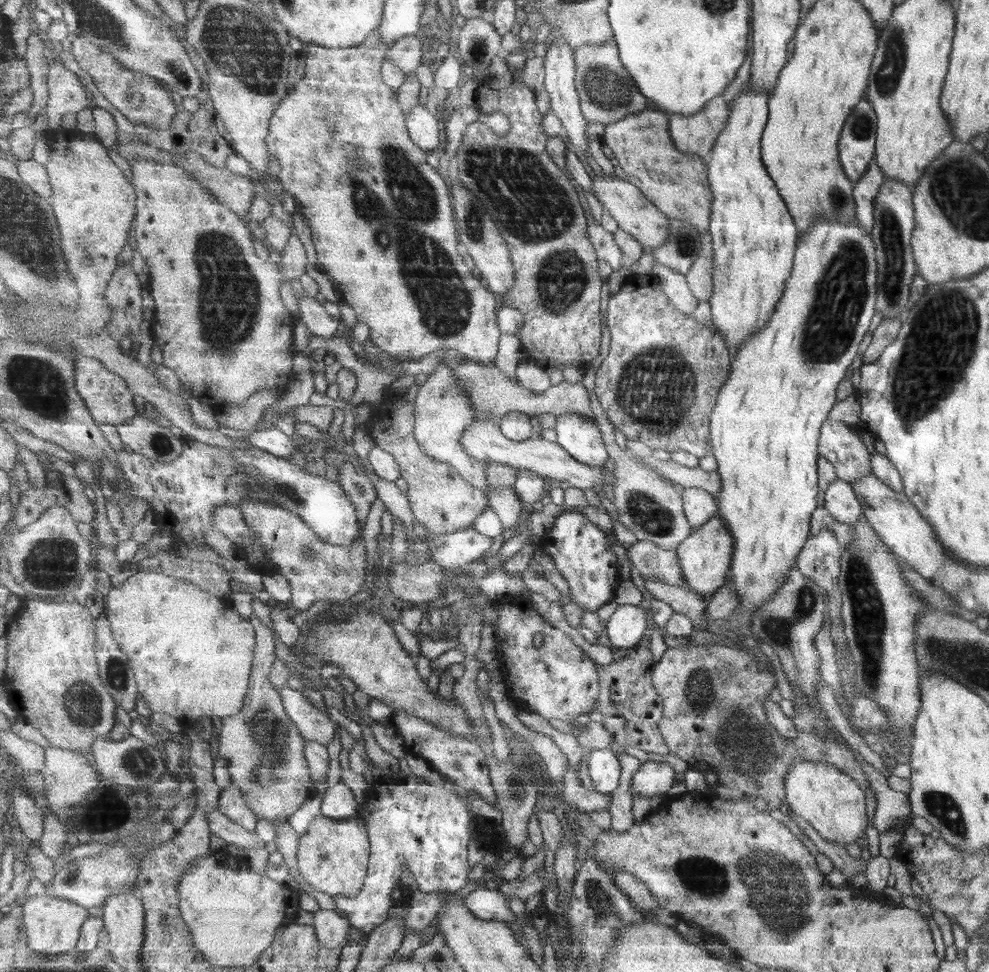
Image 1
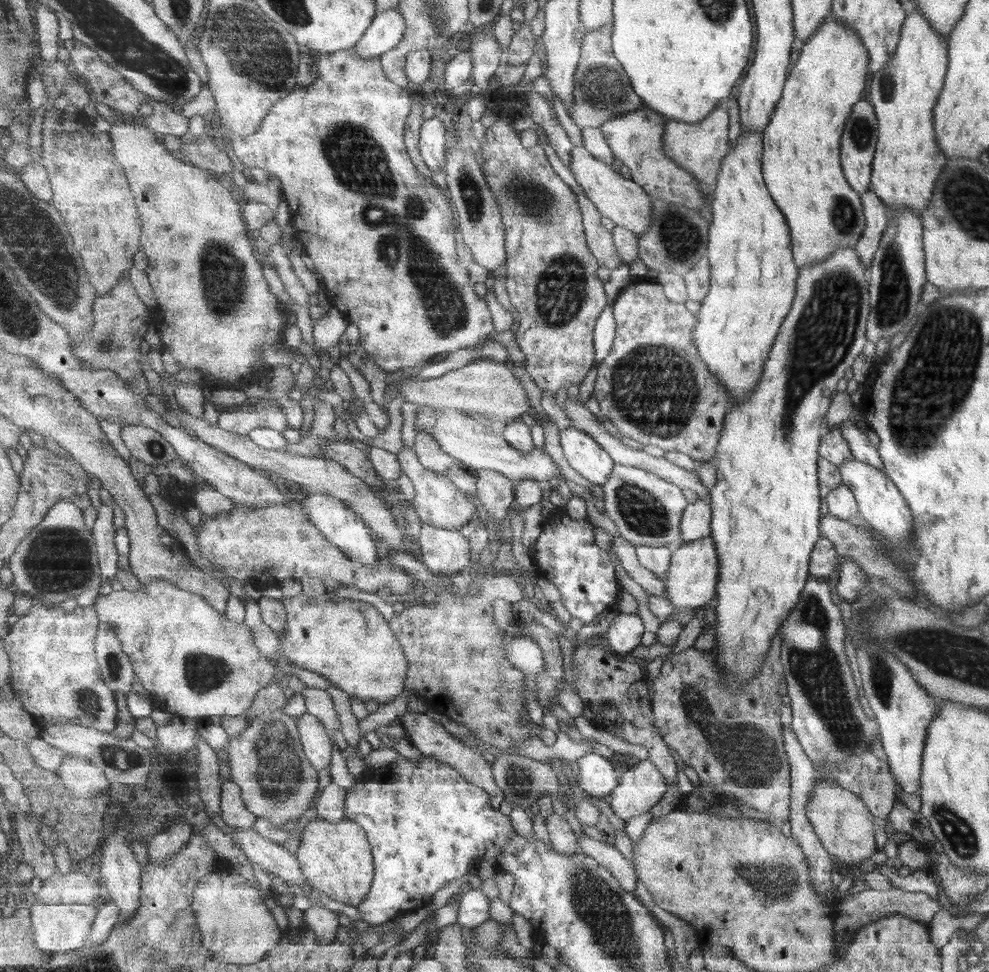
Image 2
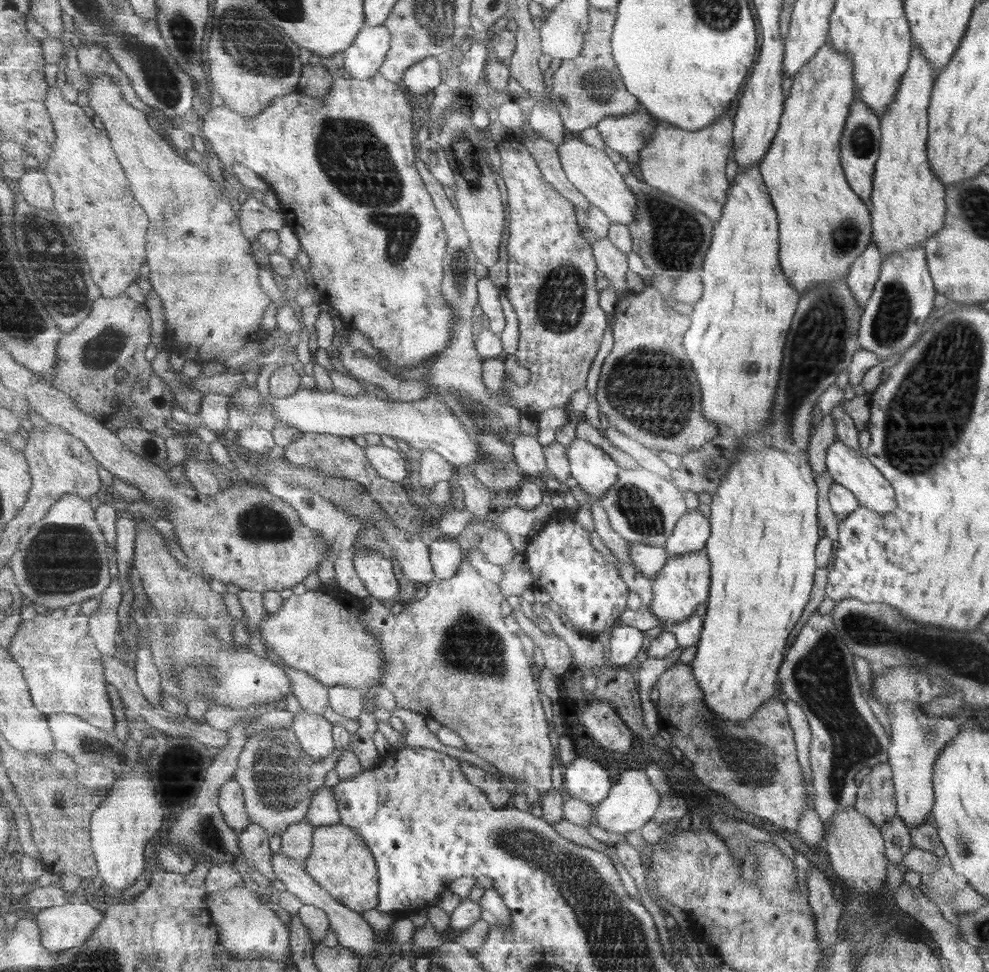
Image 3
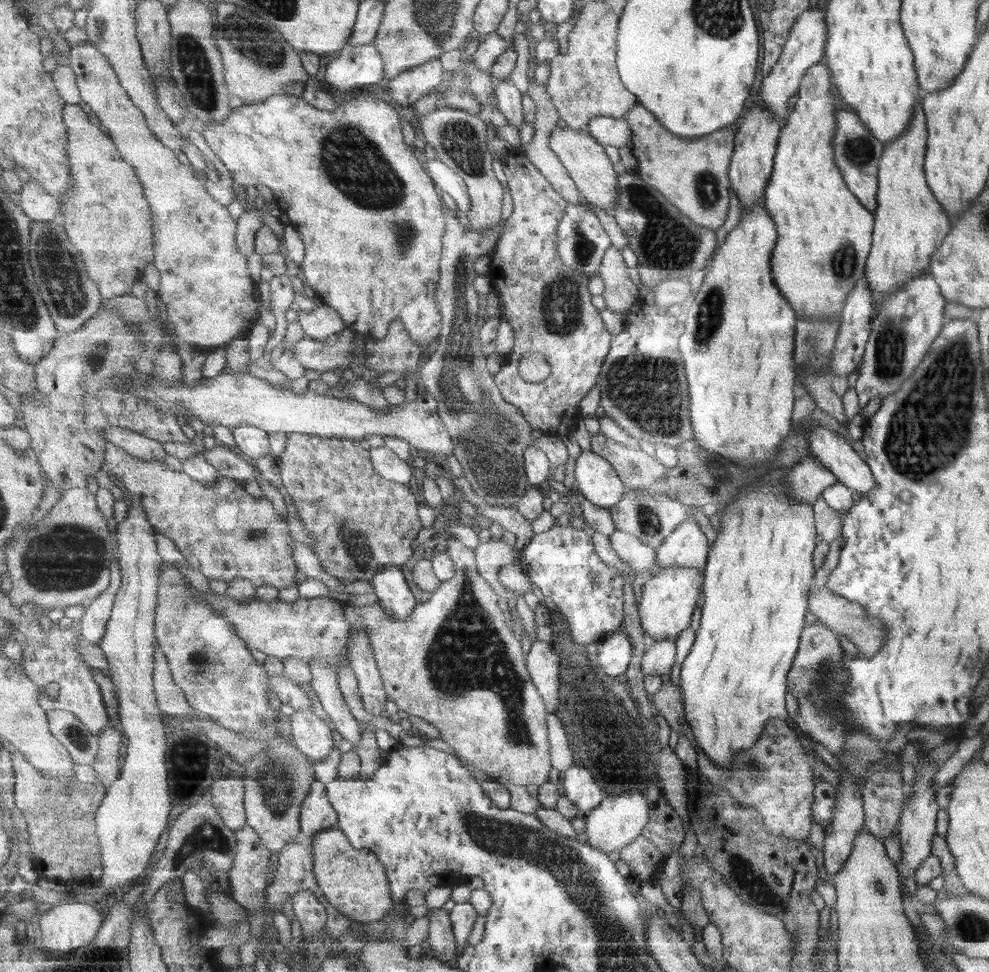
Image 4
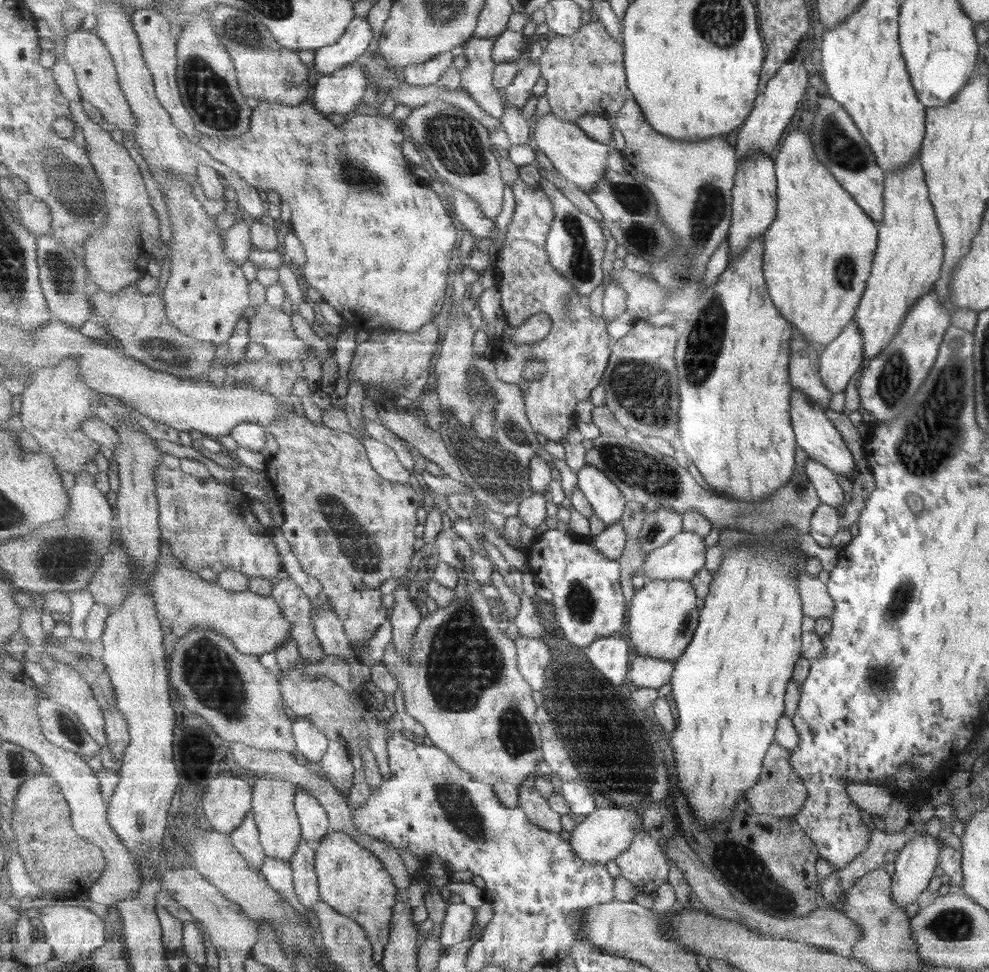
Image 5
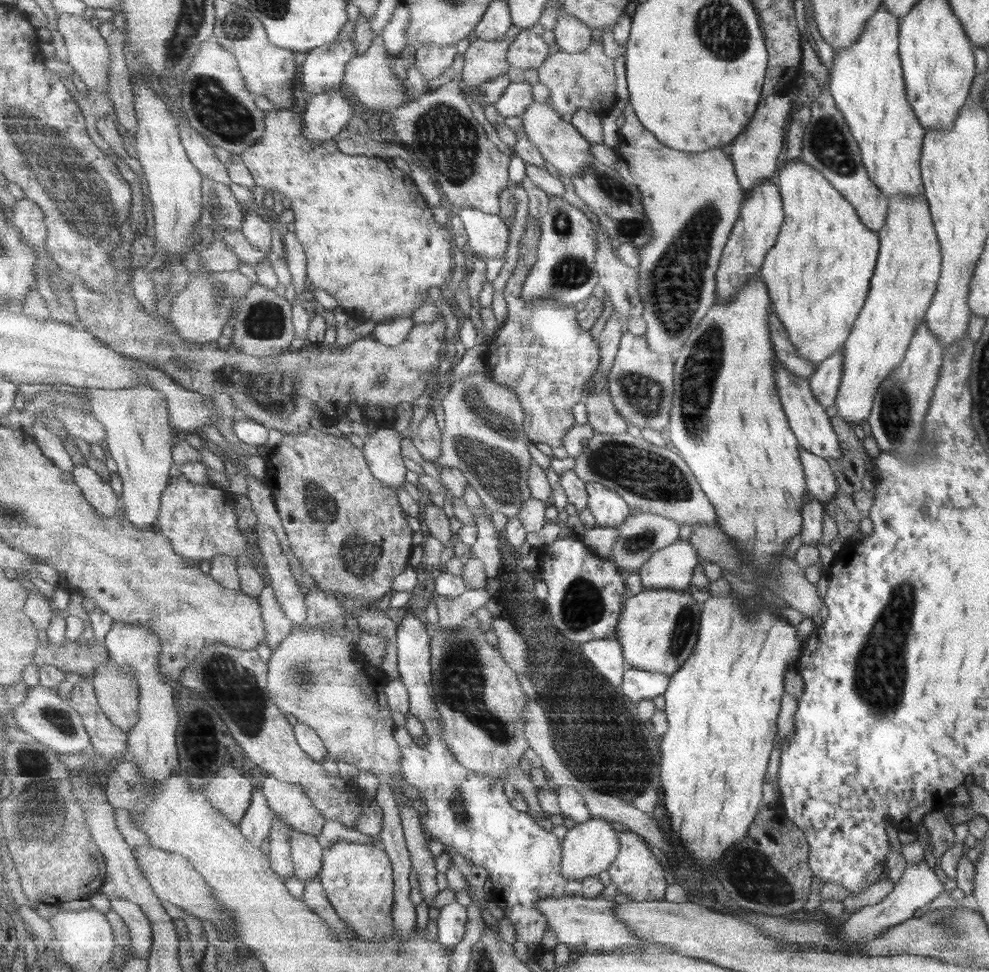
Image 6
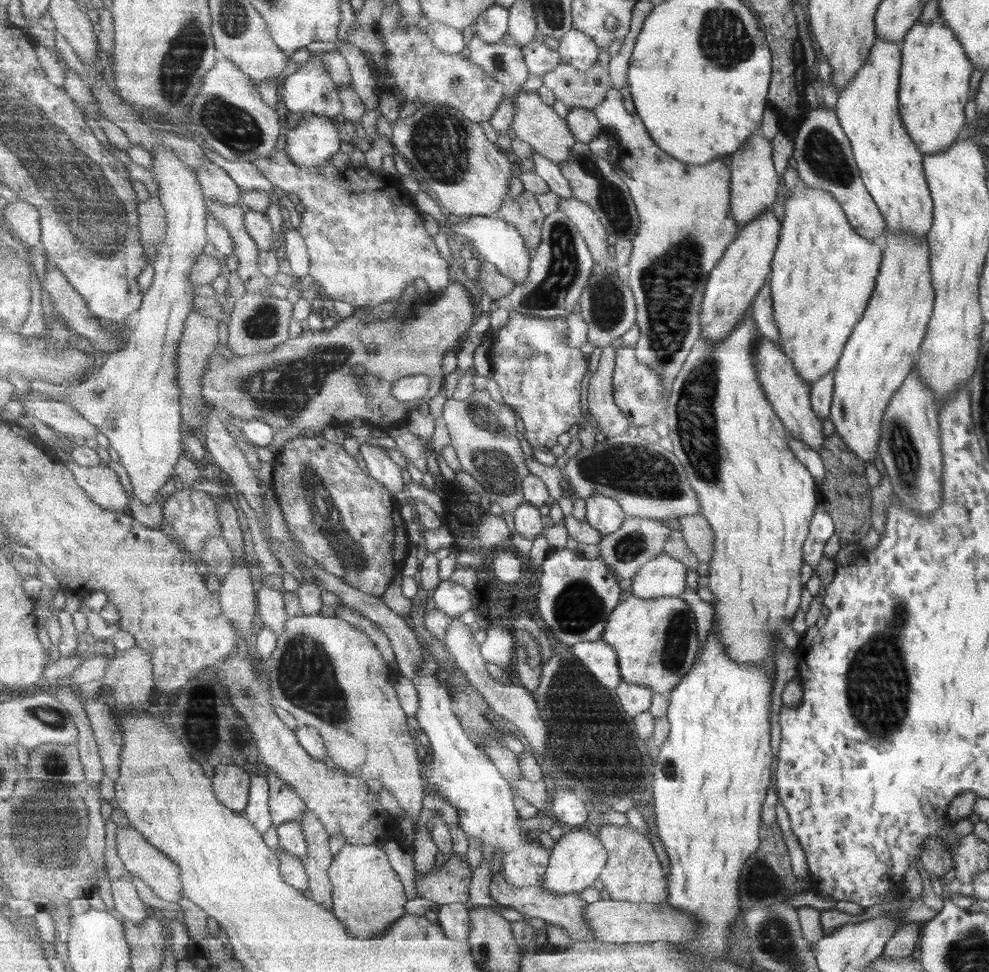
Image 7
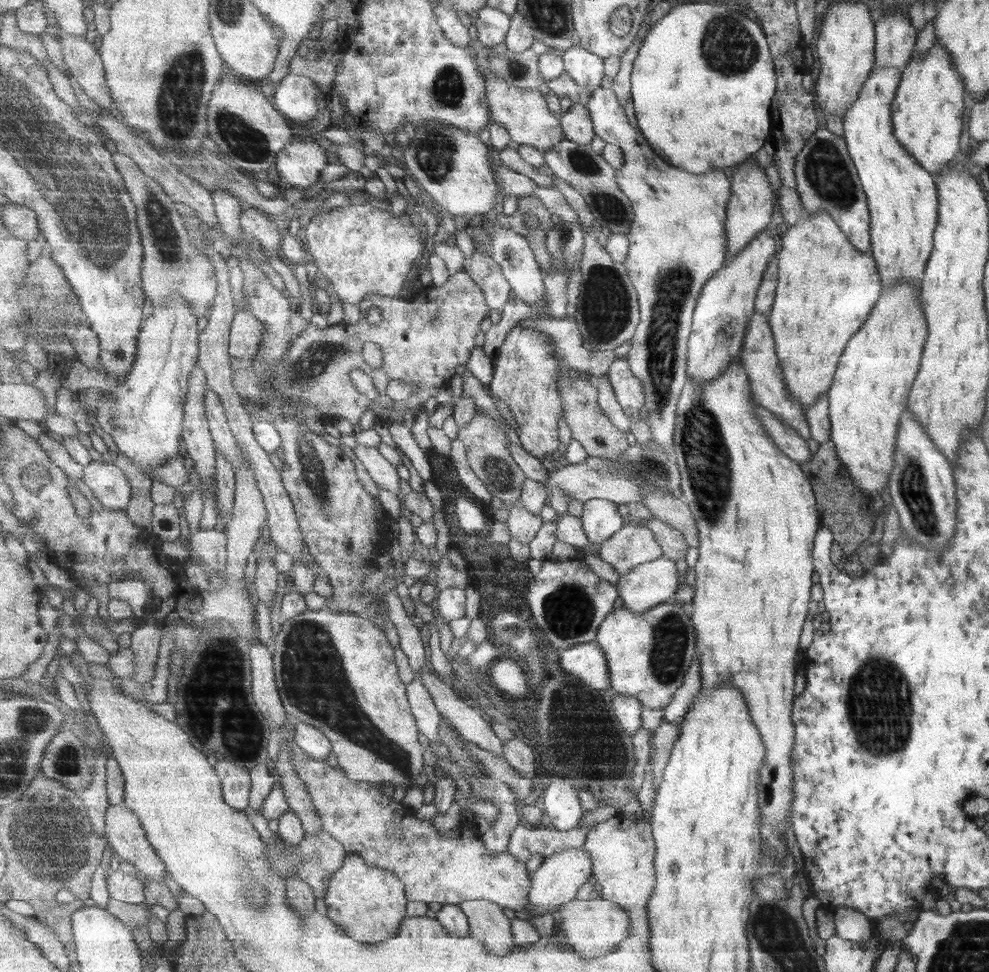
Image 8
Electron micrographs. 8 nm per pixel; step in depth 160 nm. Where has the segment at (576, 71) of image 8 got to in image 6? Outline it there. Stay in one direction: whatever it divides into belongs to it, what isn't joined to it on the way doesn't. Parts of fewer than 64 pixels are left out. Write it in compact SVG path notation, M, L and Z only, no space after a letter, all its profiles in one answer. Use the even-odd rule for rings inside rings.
M562 9L562 15L554 30L558 48L571 54L585 52L592 45L593 32L591 30L592 28L579 20L579 17Z

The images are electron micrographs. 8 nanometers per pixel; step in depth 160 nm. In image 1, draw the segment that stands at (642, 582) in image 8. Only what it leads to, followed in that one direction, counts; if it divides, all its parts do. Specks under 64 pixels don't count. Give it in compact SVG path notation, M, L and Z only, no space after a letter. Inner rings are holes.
M685 488L682 497L687 518L693 529L701 528L711 520L715 514L715 502L711 498L711 493L702 488Z

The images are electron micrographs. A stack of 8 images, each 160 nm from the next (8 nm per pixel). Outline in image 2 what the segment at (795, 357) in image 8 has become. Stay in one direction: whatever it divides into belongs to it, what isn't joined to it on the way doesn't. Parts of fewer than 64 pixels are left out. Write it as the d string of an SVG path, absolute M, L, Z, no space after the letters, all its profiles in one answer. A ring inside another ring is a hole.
M830 12L802 44L801 53L784 80L774 112L762 130L762 179L775 206L785 217L790 249L797 269L827 259L838 246L853 248L865 228L859 195L851 190L842 173L839 141L851 107L859 100L867 78L867 50L861 39Z

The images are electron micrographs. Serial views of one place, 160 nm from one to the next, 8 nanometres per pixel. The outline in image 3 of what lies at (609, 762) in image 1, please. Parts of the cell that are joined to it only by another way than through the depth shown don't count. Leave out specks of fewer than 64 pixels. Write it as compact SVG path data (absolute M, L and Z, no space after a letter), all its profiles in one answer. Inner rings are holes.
M576 758L562 772L566 791L593 806L603 803L615 784L615 778L603 766L589 758Z

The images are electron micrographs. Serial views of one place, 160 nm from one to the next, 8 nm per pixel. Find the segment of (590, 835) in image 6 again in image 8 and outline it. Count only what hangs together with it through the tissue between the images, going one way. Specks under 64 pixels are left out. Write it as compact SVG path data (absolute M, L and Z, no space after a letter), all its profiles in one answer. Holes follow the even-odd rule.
M583 846L561 849L545 858L541 866L531 874L529 914L533 917L543 916L543 914L555 915L559 907L577 898L579 888L589 883L591 877L594 877L594 857Z

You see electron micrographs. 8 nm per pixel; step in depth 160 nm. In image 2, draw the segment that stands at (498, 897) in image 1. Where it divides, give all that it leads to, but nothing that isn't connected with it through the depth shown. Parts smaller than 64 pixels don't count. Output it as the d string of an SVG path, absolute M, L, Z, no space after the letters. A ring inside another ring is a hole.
M472 890L462 896L458 923L464 929L472 930L491 919L491 901L483 890Z

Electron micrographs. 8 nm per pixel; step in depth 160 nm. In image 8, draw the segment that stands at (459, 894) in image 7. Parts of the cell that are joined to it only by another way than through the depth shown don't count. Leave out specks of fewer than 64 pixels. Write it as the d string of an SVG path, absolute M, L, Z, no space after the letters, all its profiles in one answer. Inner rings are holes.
M290 740L289 746L295 772L305 782L324 829L341 842L348 853L358 853L367 864L395 873L406 885L410 901L460 905L468 900L490 900L512 911L530 912L532 881L525 861L517 860L509 852L492 855L473 821L443 834L427 820L423 834L417 838L407 836L405 818L409 810L401 802L395 802L391 795L385 795L380 783L351 780L343 768L312 759L295 740Z

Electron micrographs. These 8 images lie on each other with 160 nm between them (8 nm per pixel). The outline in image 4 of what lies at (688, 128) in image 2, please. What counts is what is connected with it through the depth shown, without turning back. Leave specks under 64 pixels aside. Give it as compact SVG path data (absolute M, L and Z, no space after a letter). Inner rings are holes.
M635 105L624 119L631 125L631 152L637 158L637 174L667 197L695 224L716 231L727 214L727 166L734 152L733 131L722 128L702 137L677 136L667 130L650 109Z

